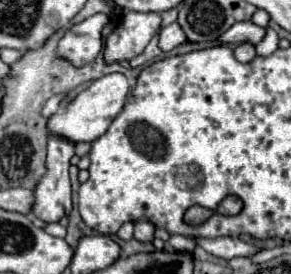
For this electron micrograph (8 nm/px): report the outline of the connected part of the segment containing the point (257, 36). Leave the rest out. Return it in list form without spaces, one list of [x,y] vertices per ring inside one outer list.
[[[240,21],[240,23],[234,23],[224,35],[220,35],[218,41],[224,45],[226,43],[236,43],[236,45],[252,43],[252,45],[256,45],[262,41],[264,33],[266,33],[264,27],[256,27],[252,21]]]

